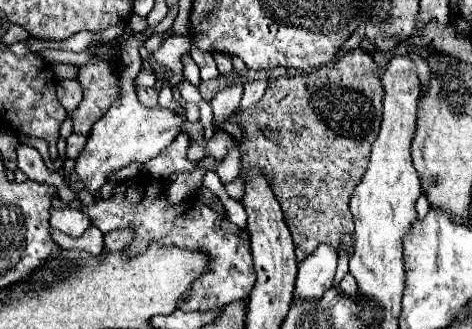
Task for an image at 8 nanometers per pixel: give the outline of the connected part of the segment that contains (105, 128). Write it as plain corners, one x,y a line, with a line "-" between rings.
134,35
122,43
120,47
120,55
124,61
124,69
120,75
122,77
122,97
106,111
106,115
100,121
94,123
86,147
76,157
74,171
82,183
82,189
86,189
90,195
96,195
100,187
110,179
110,175
116,173
118,169
128,167
132,161
146,163
148,159
156,157
180,133
180,125
184,123
184,117
176,115
170,109
162,109
162,107
148,109
138,101
132,81
142,67
142,59
140,59
142,43
144,39
140,35

